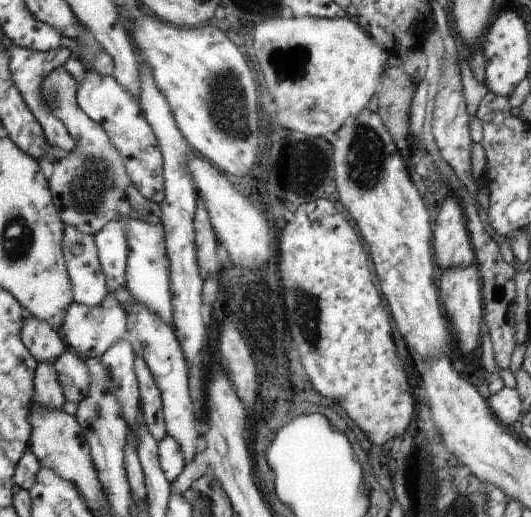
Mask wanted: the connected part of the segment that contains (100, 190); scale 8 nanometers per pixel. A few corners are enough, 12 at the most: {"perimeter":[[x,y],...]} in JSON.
{"perimeter":[[64,67],[39,94],[75,150],[49,189],[64,225],[94,236],[132,183]]}

